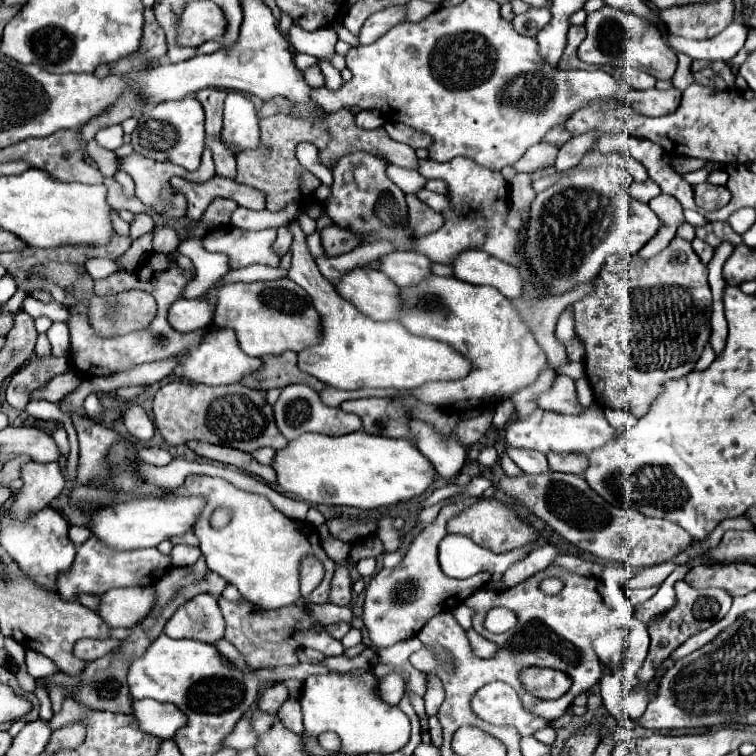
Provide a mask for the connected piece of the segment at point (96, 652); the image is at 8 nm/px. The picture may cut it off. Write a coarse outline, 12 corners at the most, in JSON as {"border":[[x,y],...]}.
{"border":[[83,639],[73,653],[82,660],[95,660],[113,652],[120,643]]}

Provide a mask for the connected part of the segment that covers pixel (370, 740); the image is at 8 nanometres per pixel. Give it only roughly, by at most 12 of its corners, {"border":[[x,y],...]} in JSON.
{"border":[[367,672],[309,676],[303,734],[343,754],[391,754],[411,724]]}

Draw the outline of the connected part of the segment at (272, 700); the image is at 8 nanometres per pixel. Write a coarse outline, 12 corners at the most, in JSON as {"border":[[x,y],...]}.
{"border":[[285,684],[265,688],[259,710],[277,714],[289,698]]}

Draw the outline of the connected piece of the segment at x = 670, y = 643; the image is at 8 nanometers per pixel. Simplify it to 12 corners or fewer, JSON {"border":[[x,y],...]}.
{"border":[[675,584],[675,604],[647,622],[651,648],[643,690],[655,666],[731,608],[723,588]]}

